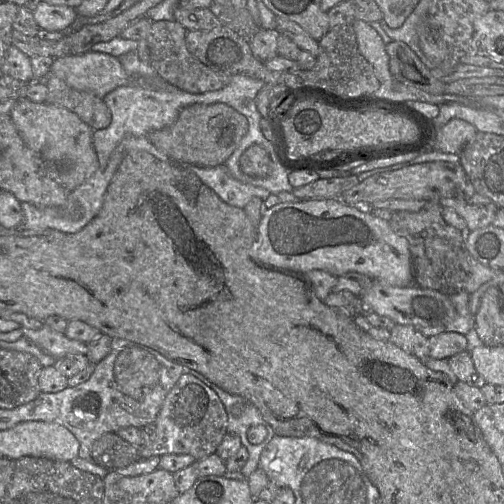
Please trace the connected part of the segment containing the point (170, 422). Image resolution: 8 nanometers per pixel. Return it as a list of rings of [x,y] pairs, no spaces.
[[[183,373],[167,393],[154,425],[155,439],[149,446],[139,449],[139,459],[161,457],[166,454],[188,454],[197,461],[216,453],[218,445],[227,432],[227,412],[217,394],[210,387],[190,373]]]

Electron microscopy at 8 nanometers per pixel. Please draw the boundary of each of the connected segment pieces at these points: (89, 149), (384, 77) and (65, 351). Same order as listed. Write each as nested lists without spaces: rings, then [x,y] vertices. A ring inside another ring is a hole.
[[[26,97],[16,100],[10,116],[24,143],[48,162],[61,162],[65,167],[60,184],[69,192],[89,179],[99,168],[93,146],[93,129],[74,112],[46,102],[32,102]]]
[[[355,20],[352,24],[356,33],[359,52],[373,66],[381,84],[392,84],[389,56],[386,44],[379,33],[367,22]]]
[[[45,324],[39,329],[22,327],[22,331],[23,337],[55,359],[87,353],[87,344],[70,339],[63,332],[57,332]]]

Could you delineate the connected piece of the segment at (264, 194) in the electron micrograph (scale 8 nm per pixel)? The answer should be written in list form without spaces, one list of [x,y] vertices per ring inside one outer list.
[[[181,164],[193,172],[219,198],[231,206],[244,208],[254,197],[263,201],[271,194],[262,187],[242,183],[229,173],[225,164],[214,167],[200,167],[192,164]]]

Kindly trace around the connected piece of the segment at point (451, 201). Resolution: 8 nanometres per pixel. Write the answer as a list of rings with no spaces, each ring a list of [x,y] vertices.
[[[455,197],[439,200],[441,207],[449,207],[461,216],[467,225],[467,231],[484,228],[492,224],[500,207],[494,202],[491,204],[469,205]]]

